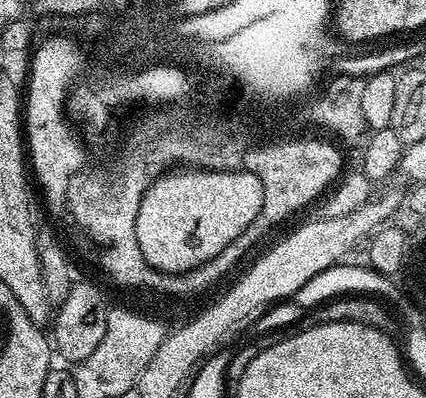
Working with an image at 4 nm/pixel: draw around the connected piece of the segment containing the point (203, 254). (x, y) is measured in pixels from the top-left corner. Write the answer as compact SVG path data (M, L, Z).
M183 167L177 173L165 172L151 183L140 200L137 219L138 245L146 263L159 273L185 275L199 270L226 246L239 242L247 229L256 224L258 211L262 211L264 188L251 171L244 173L216 173L215 168Z

